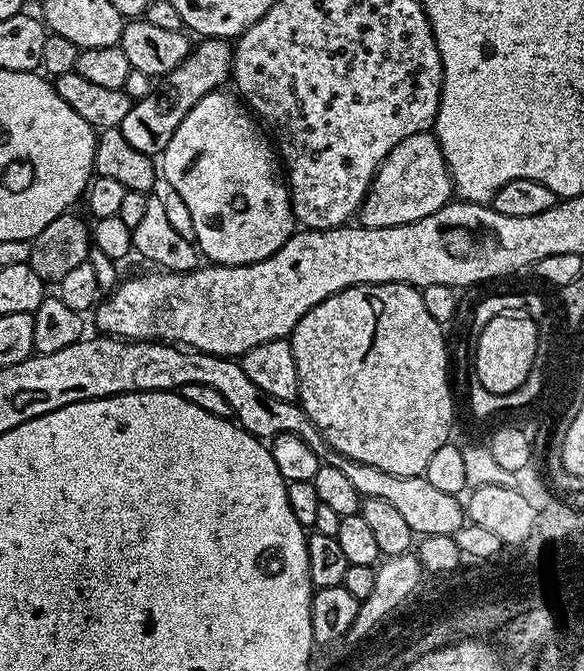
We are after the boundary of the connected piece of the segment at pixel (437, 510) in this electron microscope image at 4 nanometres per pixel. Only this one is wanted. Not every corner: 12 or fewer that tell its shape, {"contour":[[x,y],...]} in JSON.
{"contour":[[341,452],[330,462],[361,498],[382,498],[417,537],[455,537],[456,496]]}

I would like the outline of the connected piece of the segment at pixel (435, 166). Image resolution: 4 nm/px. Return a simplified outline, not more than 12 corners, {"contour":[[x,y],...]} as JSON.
{"contour":[[431,131],[394,146],[360,204],[365,228],[416,222],[454,196]]}

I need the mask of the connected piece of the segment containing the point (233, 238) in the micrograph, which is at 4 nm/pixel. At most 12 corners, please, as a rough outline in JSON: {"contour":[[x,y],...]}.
{"contour":[[231,91],[162,153],[211,263],[270,258],[294,231],[273,141]]}

